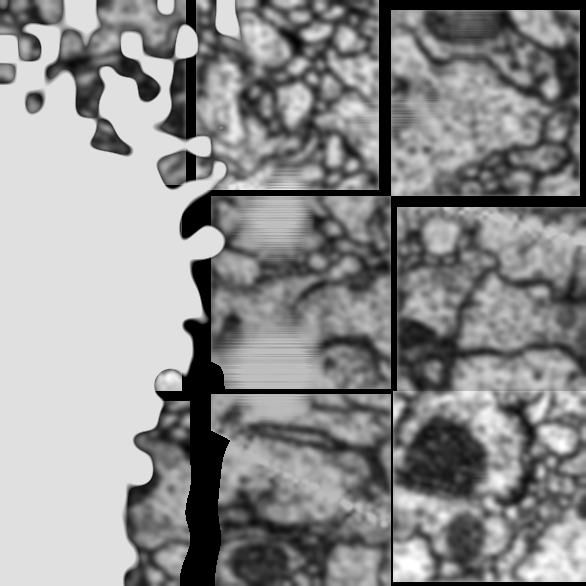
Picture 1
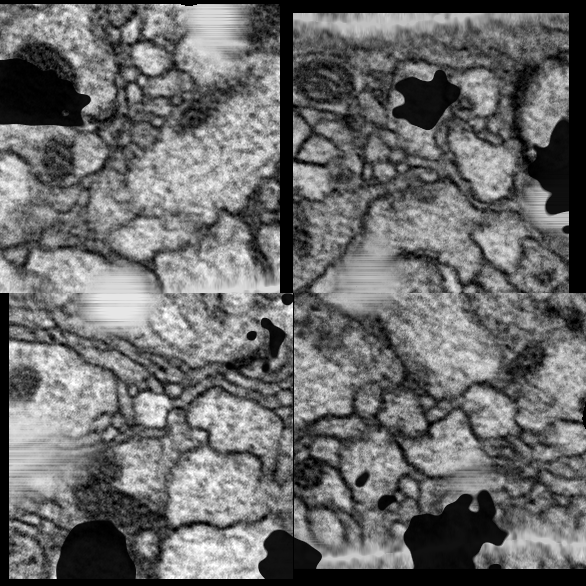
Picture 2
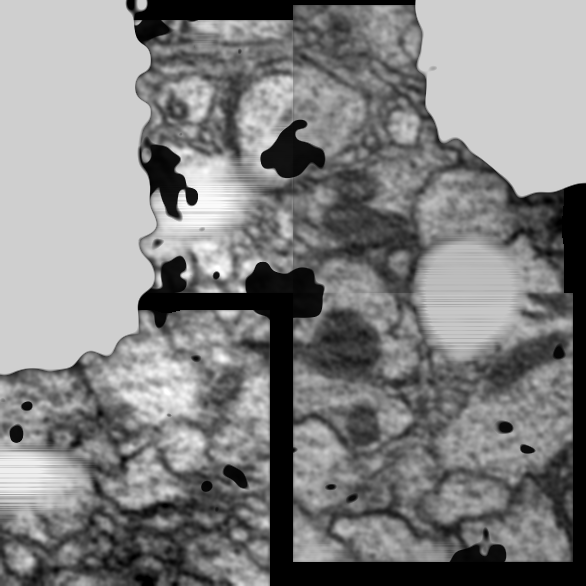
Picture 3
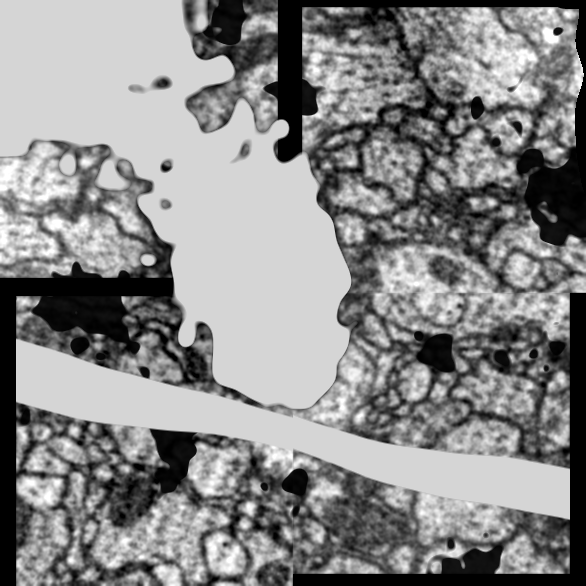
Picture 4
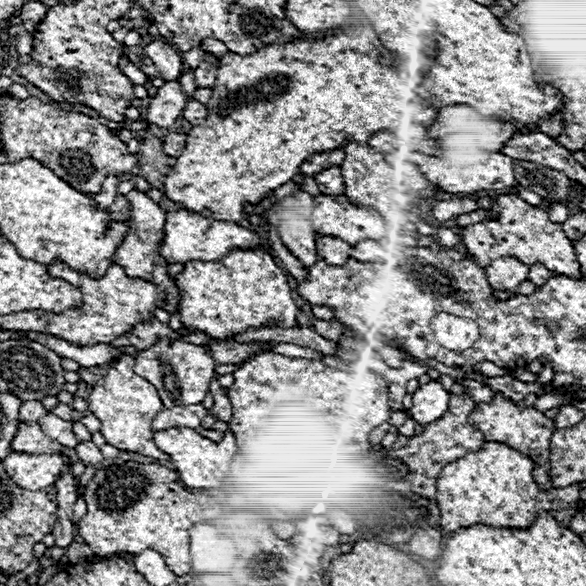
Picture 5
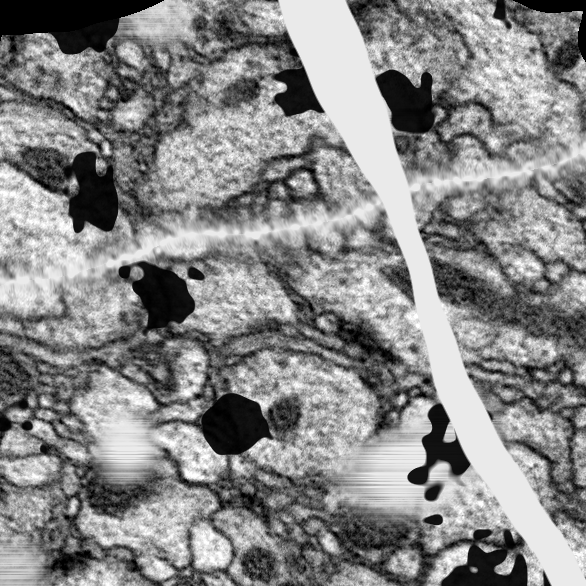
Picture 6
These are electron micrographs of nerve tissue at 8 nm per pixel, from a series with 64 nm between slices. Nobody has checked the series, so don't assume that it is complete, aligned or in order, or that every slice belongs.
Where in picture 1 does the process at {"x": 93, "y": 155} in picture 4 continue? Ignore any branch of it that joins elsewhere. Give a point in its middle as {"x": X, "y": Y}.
{"x": 450, "y": 570}

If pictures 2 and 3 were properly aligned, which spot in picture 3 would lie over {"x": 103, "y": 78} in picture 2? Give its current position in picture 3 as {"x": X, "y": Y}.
{"x": 408, "y": 344}

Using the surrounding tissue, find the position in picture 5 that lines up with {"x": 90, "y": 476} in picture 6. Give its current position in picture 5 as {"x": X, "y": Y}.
{"x": 98, "y": 479}

